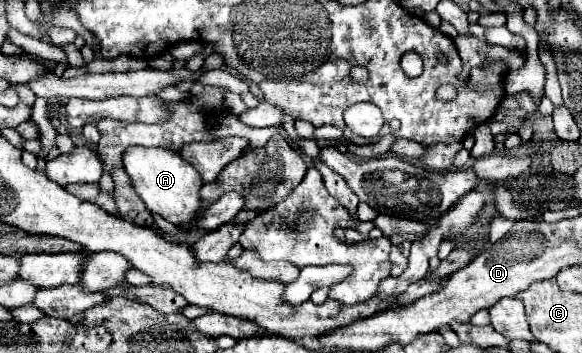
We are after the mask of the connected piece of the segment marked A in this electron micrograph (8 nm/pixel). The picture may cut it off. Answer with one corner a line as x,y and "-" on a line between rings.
135,146
125,152
123,164
125,164
125,172
129,174
135,186
135,192
145,202
147,210
163,216
167,222
175,226
189,224
193,218
197,218
197,214
201,212
201,202
203,202
201,192
199,192
203,182
197,170
189,162
185,162
179,154
167,148

